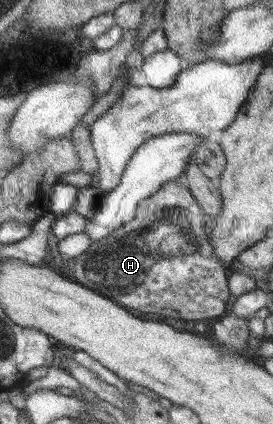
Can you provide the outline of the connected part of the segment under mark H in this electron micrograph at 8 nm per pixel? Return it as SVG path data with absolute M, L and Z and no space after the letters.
M178 179L169 180L135 208L135 216L104 239L92 242L90 248L73 262L73 278L79 284L111 298L129 310L161 314L169 318L203 321L223 316L229 308L231 293L225 267L213 256L206 230L208 216L192 192Z

